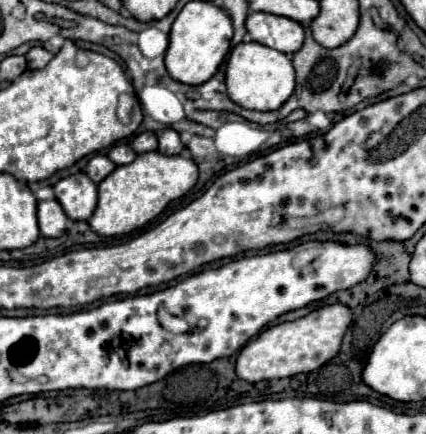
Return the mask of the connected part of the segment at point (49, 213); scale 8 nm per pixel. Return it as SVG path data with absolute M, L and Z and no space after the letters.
M57 200L39 202L37 218L39 218L41 236L45 236L45 238L59 238L65 232L67 214L63 212L63 208L59 206Z

